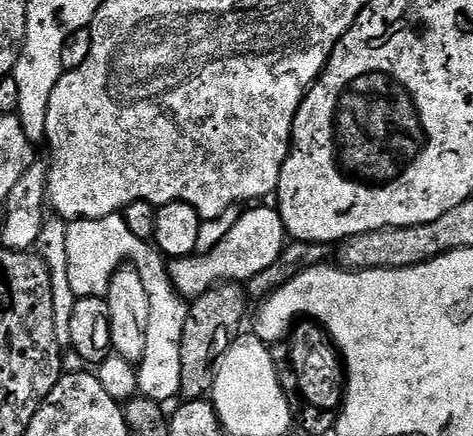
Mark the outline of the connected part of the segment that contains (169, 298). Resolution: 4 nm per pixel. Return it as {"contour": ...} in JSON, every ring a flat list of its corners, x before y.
{"contour":[[122,213,110,214,104,218,81,218,72,221,67,227,65,252,68,260,69,284,75,293,76,299,106,295,111,277,117,273,124,264,130,264,141,276,145,284,145,291,149,298,149,318,146,326,145,352,142,354,137,366,138,393,160,404,180,395,183,385,183,329,187,323,188,299,182,297,171,283,168,263,164,255,155,249,150,241,142,242,131,231,129,223,123,219]]}

